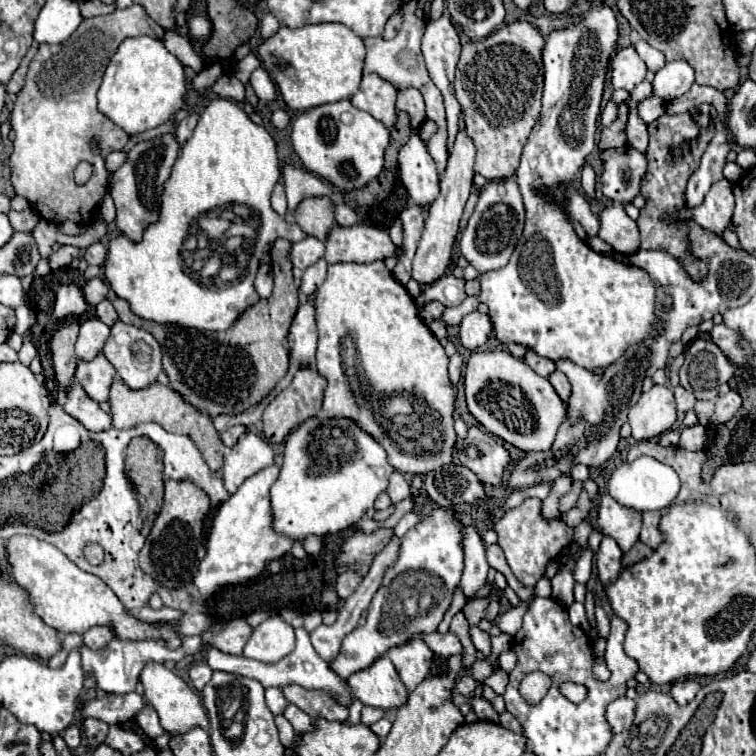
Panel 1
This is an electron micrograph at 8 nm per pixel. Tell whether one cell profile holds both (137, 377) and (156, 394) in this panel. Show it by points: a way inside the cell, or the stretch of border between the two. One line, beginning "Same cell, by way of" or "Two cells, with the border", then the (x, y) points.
Two cells, with the border (118, 378), (133, 391), (149, 388), (160, 380)

